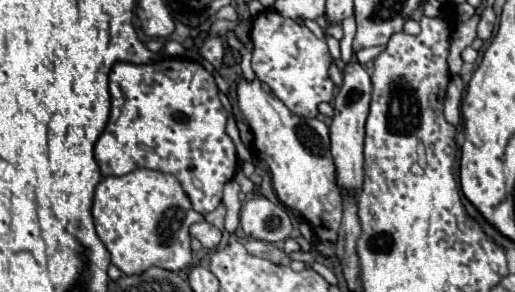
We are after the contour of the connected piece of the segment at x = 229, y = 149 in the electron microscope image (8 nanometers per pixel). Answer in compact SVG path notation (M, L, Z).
M163 57L155 63L135 65L135 63L115 63L109 73L109 93L111 93L111 115L105 131L95 143L95 161L107 175L125 175L137 167L155 169L161 173L171 173L179 179L193 209L201 215L211 213L221 203L223 185L233 179L237 171L237 151L235 143L226 133L227 113L219 101L217 85L213 75L195 61Z

